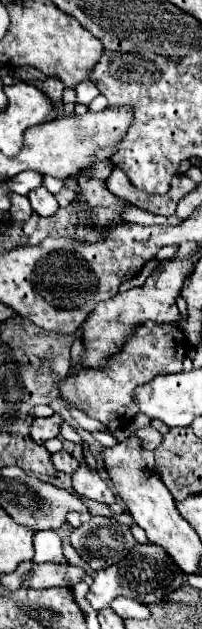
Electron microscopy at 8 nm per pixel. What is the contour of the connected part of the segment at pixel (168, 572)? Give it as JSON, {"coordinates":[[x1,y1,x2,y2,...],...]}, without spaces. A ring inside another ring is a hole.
{"coordinates":[[150,542,138,544,138,548,134,548,134,552,130,552,130,556,126,556,126,560,122,560,122,564,114,564,114,566,98,570,94,574,86,600,96,612,108,608,116,596,128,596,142,604,154,604,154,602,160,602,166,594,178,590,182,576,184,574,180,572,180,568,176,568,172,564,170,556,166,556,166,552,162,552,162,548,158,548,156,544,150,544]]}

